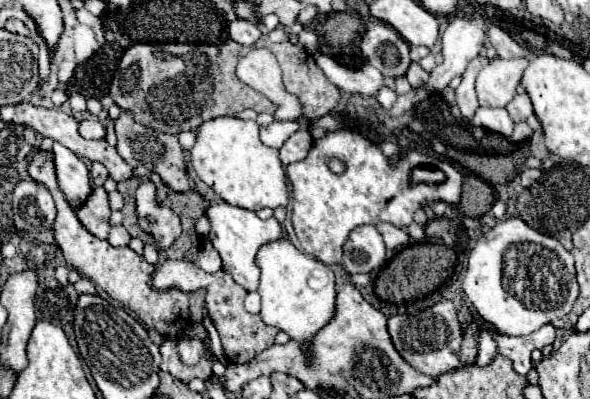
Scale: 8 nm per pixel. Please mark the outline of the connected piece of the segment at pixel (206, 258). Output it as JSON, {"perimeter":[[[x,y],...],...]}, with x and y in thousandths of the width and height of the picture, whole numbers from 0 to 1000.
{"perimeter":[[[347,607],[341,632],[337,632],[337,647],[334,647],[334,662],[347,677],[347,682],[368,682],[375,672],[375,647],[371,647],[371,632],[354,612]]]}

